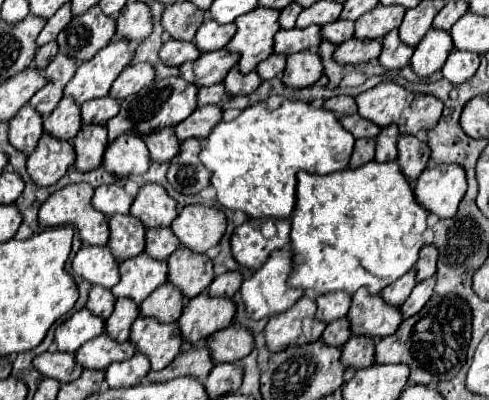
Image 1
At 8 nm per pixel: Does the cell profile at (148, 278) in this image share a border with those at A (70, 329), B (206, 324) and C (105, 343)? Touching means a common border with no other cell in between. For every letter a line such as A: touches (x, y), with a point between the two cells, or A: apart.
A: apart
B: apart
C: apart

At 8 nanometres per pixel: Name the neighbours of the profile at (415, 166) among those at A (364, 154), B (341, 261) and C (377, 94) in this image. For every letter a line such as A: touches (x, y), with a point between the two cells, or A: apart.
A: apart
B: touches (403, 173)
C: touches (408, 134)

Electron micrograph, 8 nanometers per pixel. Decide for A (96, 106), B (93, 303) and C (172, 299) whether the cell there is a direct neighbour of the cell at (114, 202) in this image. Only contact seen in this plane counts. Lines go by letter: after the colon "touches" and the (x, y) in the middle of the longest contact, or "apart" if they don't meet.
A: apart
B: apart
C: apart

